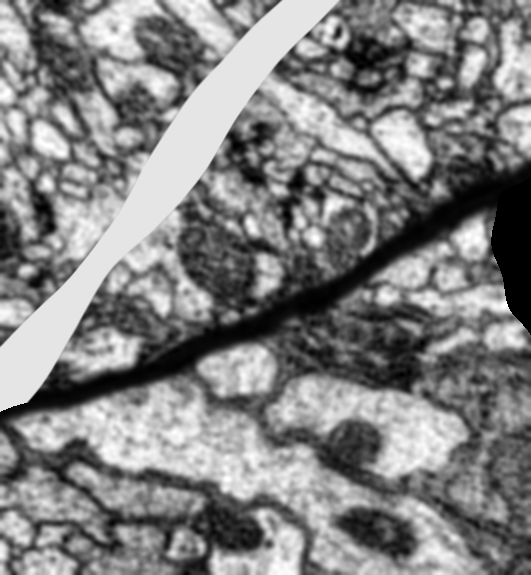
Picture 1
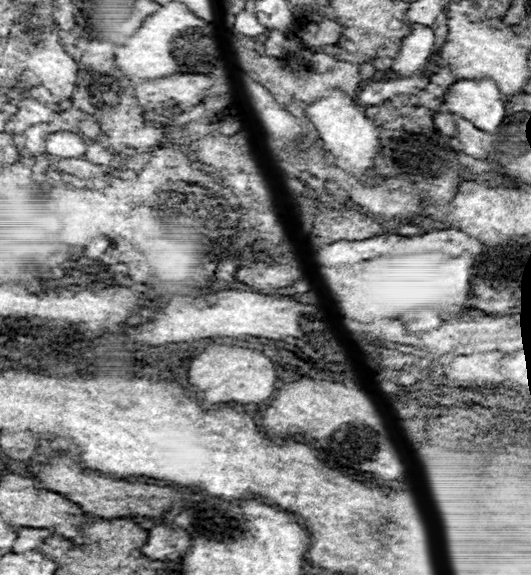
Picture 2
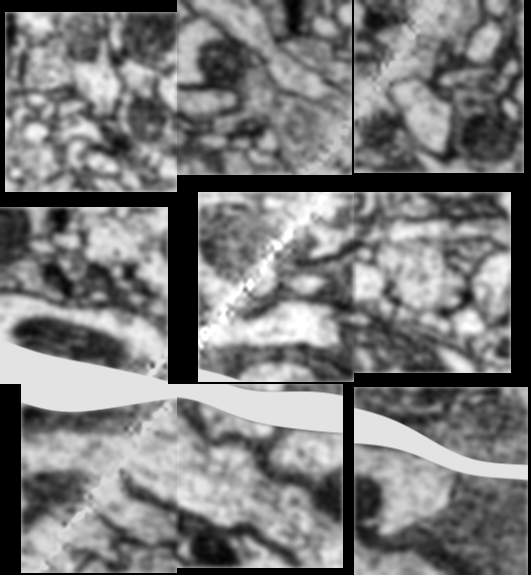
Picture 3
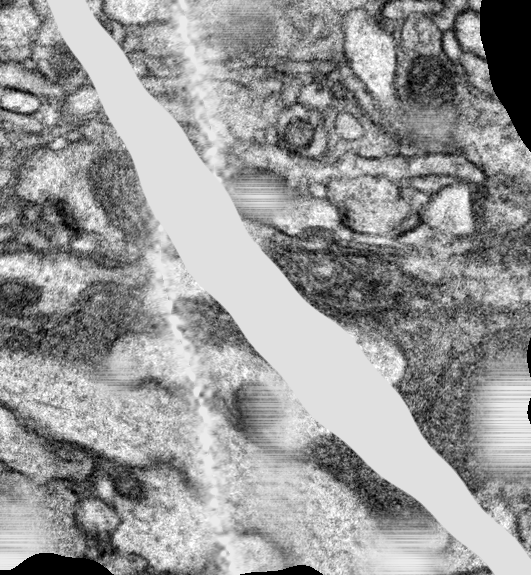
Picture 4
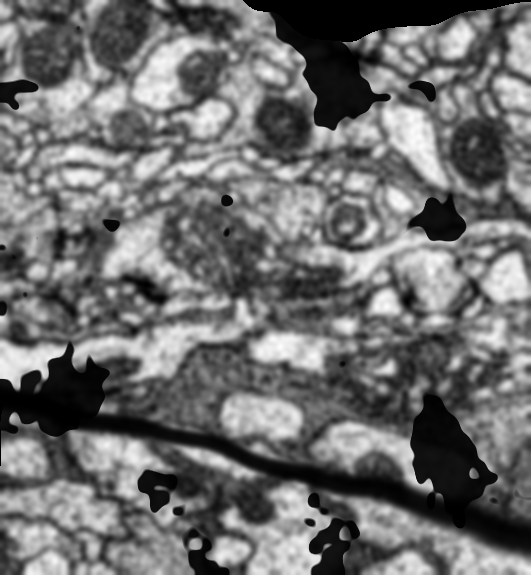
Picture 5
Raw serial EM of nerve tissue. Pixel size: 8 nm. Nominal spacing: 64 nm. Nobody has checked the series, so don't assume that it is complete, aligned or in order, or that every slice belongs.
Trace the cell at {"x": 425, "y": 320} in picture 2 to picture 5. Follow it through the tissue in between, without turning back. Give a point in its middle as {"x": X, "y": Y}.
{"x": 473, "y": 309}

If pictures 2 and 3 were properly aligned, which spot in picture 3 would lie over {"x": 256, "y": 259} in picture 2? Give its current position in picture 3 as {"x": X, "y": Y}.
{"x": 300, "y": 263}

